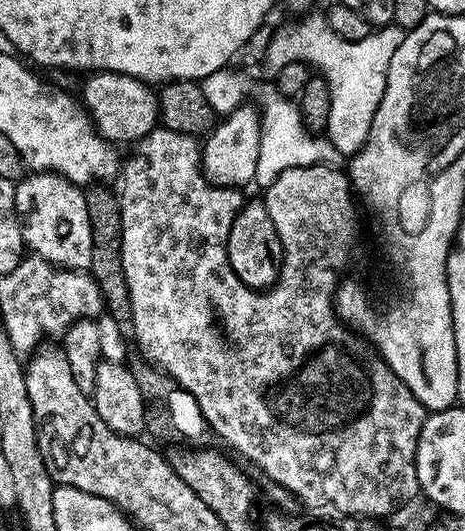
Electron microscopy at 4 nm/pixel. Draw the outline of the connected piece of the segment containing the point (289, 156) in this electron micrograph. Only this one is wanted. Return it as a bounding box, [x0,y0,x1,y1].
[200,65,342,188]

